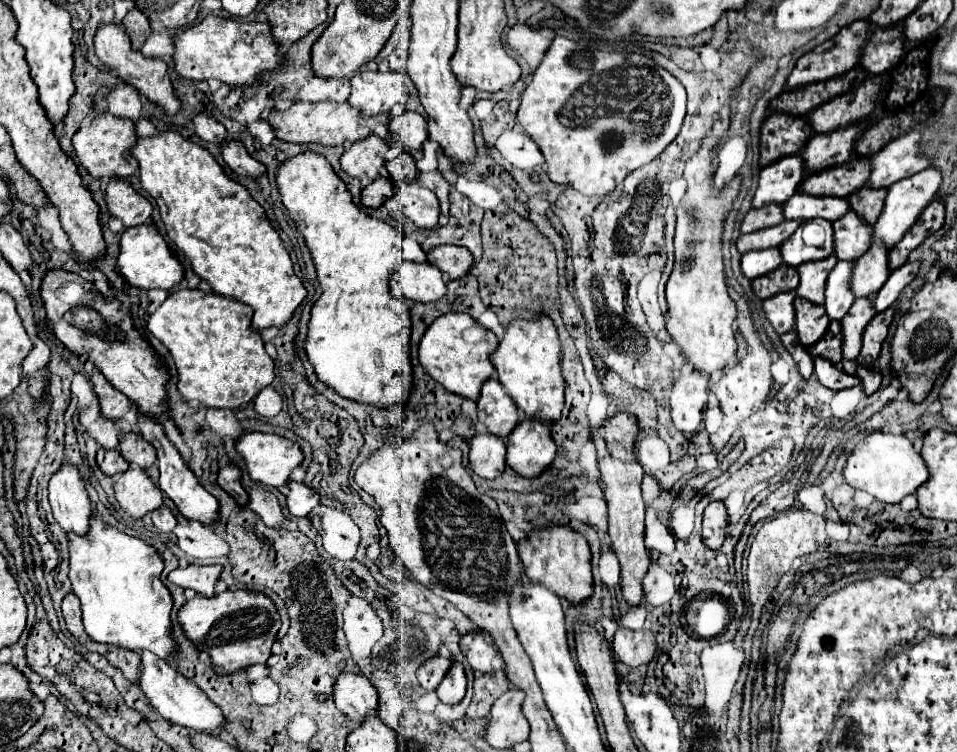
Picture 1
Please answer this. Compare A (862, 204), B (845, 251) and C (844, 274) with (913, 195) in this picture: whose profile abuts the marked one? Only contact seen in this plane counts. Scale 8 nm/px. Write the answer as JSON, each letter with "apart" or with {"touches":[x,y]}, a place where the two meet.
{"A":{"touches":[882,208]},"B":{"touches":[871,234]},"C":"apart"}

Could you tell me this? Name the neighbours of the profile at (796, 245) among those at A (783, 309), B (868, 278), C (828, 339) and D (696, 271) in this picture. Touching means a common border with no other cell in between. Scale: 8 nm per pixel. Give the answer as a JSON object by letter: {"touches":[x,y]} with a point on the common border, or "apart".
{"A":"apart","B":"apart","C":"apart","D":"apart"}

